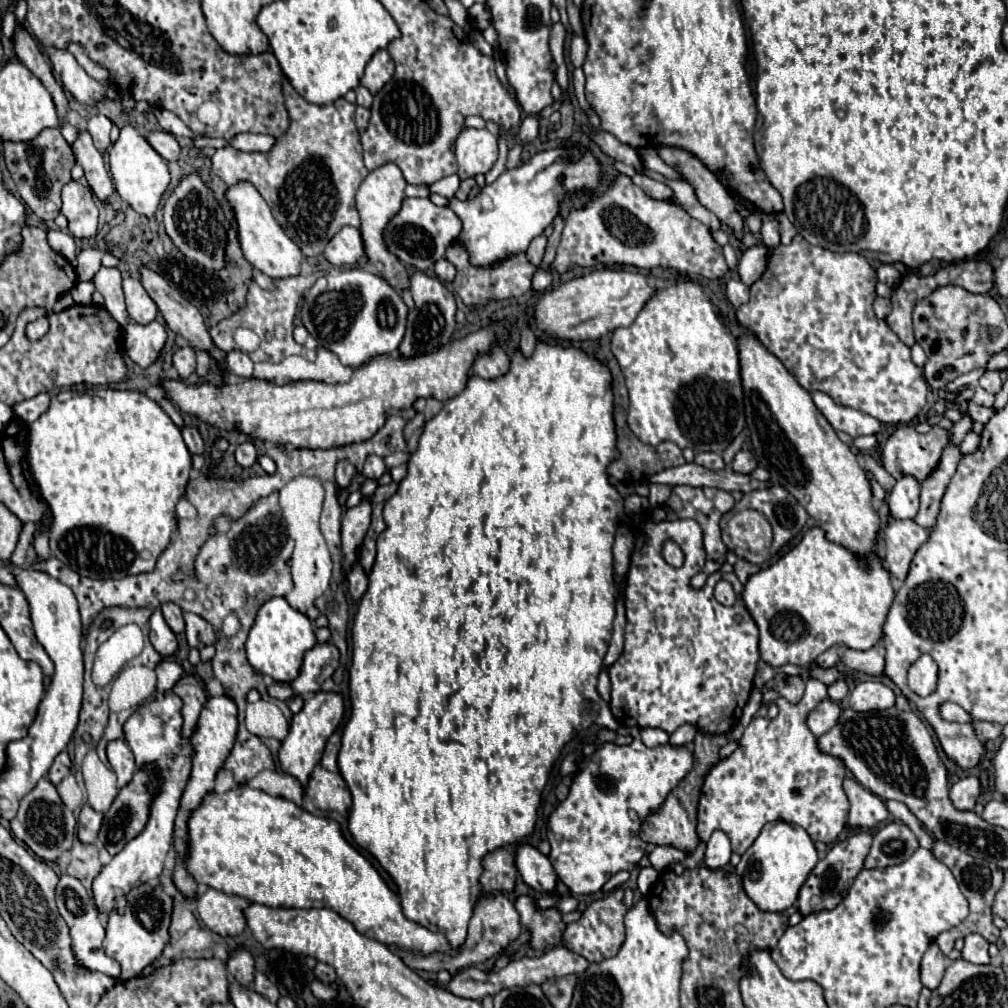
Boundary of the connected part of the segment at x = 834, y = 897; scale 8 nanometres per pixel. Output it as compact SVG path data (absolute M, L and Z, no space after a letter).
M860 832L860 834L854 834L854 836L850 836L842 842L836 842L828 850L828 854L814 866L808 880L800 888L798 910L802 912L802 916L812 914L816 910L830 910L832 906L838 906L840 898L846 894L846 890L854 882L856 874L864 868L864 858L870 850L870 844L872 844L872 834L870 832Z

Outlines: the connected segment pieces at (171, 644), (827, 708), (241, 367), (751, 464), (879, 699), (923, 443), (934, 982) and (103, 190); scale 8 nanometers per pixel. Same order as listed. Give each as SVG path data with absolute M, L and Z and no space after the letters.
M154 610L150 616L150 642L162 656L170 656L178 650L176 636L164 622L164 616L160 610Z
M826 698L826 700L822 700L818 706L816 706L816 710L812 710L812 714L808 716L808 728L816 734L816 736L822 736L822 734L826 734L836 722L838 722L838 710L842 712L842 708L840 708L840 704L836 704L836 702L832 702L830 698Z
M232 350L232 352L228 352L226 362L228 362L228 370L230 370L232 376L240 376L240 378L250 378L252 376L254 362L250 360L248 354L244 354L240 350Z
M740 450L740 452L734 456L732 468L734 468L734 472L740 472L740 474L752 474L752 470L756 468L756 460L754 460L752 452Z
M868 680L868 682L858 682L852 692L850 692L850 708L856 712L868 712L868 710L886 710L894 706L894 692L890 686L878 682L878 680Z
M912 426L898 428L886 442L882 452L882 464L894 478L912 474L920 482L932 472L932 466L940 462L940 450L948 444L948 430L934 426L928 434L916 432Z
M932 942L932 946L928 946L924 958L922 958L922 966L920 966L920 980L928 990L936 990L942 974L946 970L946 956L940 954L940 948L936 946L936 942Z
M86 130L78 132L78 138L72 144L72 150L74 150L76 162L84 168L84 178L88 180L92 192L100 200L106 200L114 190L112 180L110 180L110 174L108 174L108 170L104 166L102 154L94 148L92 138L90 138L90 134Z

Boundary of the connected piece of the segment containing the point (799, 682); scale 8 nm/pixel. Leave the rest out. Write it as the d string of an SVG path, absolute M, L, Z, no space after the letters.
M784 676L778 680L776 690L780 696L784 696L788 702L796 704L800 702L802 694L804 694L804 680L800 676Z

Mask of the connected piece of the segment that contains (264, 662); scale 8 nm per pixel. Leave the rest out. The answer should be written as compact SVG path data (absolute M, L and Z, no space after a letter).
M270 598L260 606L256 622L250 628L246 640L246 654L250 666L256 672L266 674L276 682L292 682L300 674L304 652L310 650L314 644L316 636L312 622L304 614L294 610L284 598Z

